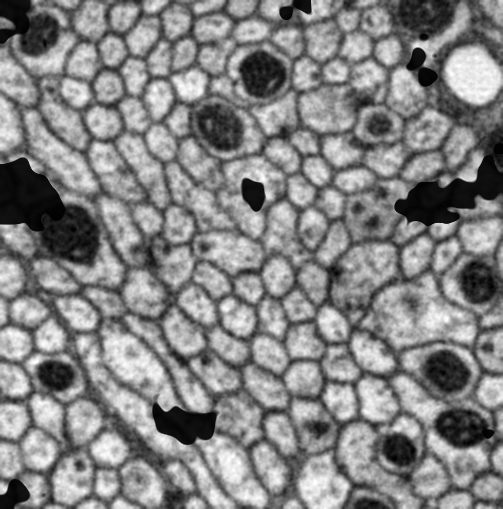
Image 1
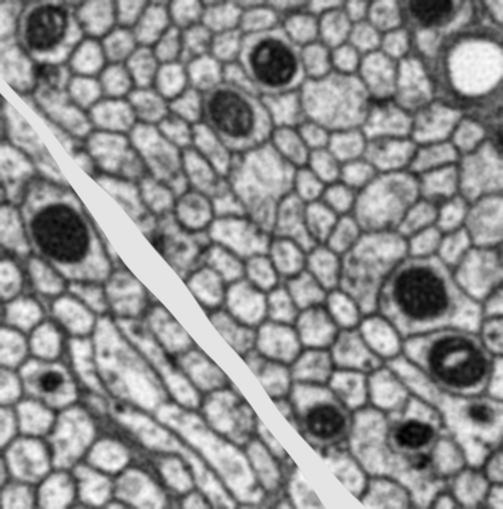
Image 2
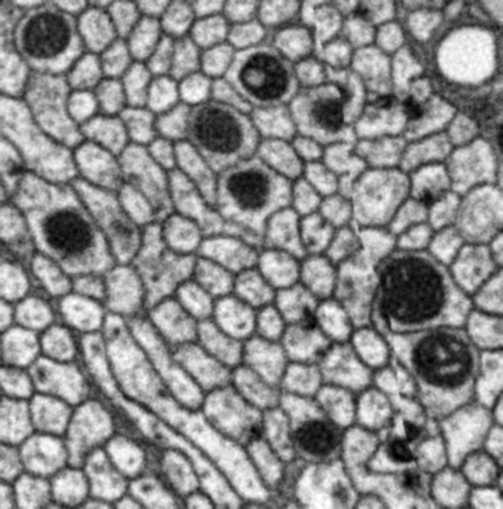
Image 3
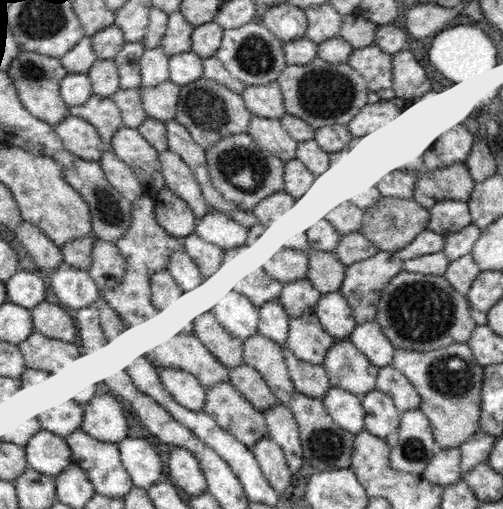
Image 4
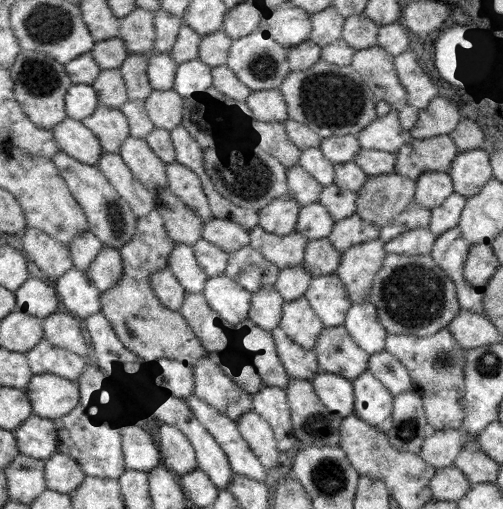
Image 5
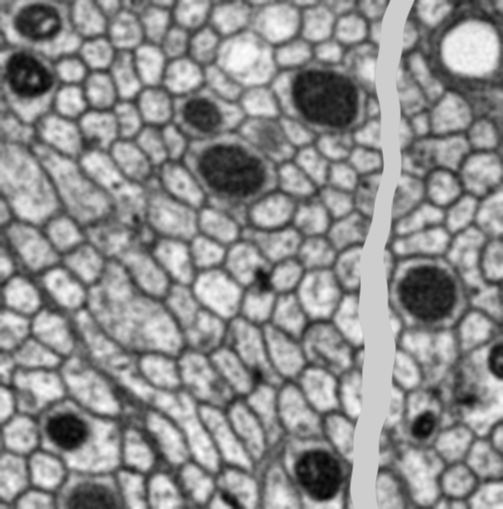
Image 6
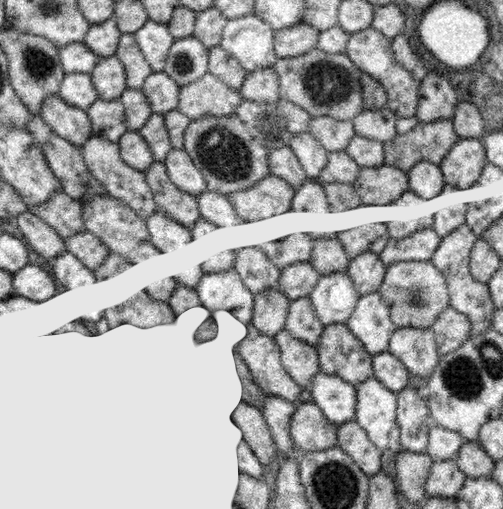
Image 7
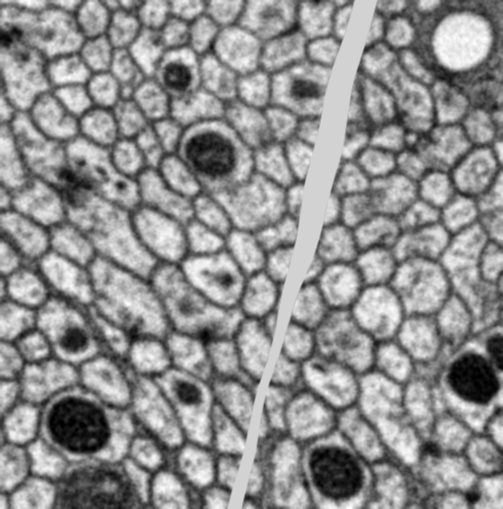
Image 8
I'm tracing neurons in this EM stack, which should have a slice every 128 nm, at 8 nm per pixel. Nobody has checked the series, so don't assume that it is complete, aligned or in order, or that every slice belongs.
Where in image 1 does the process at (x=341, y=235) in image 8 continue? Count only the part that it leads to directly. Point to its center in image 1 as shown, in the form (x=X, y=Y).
(x=315, y=279)

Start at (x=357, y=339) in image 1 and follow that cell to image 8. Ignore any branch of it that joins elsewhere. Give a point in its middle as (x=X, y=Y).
(x=377, y=310)

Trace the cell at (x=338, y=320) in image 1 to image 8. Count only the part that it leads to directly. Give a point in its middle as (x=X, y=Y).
(x=342, y=284)

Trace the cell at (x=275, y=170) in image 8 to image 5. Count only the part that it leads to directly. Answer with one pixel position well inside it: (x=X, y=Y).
(x=304, y=188)

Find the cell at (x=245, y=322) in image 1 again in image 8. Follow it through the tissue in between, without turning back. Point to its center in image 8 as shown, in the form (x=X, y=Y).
(x=219, y=278)

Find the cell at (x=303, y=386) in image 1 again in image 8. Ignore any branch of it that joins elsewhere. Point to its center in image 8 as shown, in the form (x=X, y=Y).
(x=300, y=342)

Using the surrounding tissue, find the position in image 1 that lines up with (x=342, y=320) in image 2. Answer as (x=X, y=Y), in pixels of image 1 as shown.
(x=331, y=330)

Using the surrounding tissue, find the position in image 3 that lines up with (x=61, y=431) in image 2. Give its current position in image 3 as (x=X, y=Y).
(x=74, y=429)

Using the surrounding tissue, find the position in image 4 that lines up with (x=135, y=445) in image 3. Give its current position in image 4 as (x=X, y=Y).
(x=143, y=450)

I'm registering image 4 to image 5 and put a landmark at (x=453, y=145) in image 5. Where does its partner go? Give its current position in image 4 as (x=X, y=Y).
(x=470, y=172)

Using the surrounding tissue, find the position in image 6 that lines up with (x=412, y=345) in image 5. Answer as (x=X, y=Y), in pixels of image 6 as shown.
(x=427, y=346)

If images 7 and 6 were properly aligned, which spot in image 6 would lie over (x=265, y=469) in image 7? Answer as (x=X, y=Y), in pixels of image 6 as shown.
(x=252, y=455)

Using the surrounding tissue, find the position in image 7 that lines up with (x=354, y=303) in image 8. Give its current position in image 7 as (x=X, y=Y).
(x=349, y=310)

